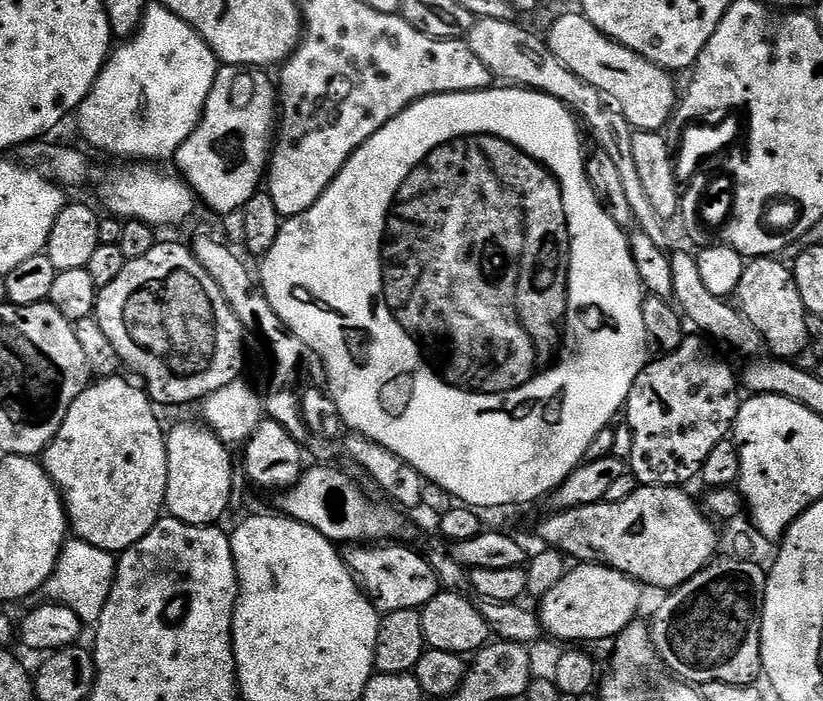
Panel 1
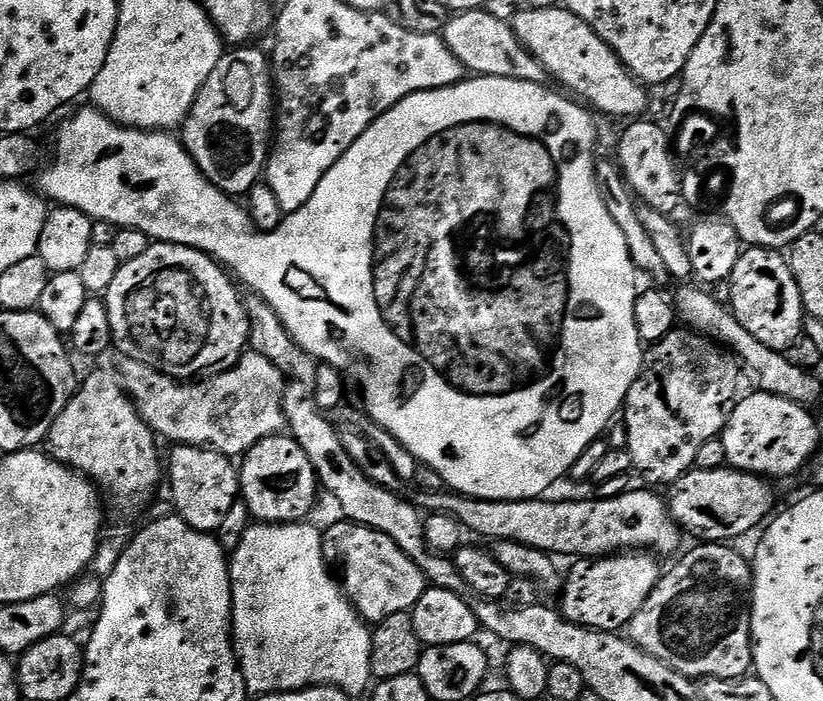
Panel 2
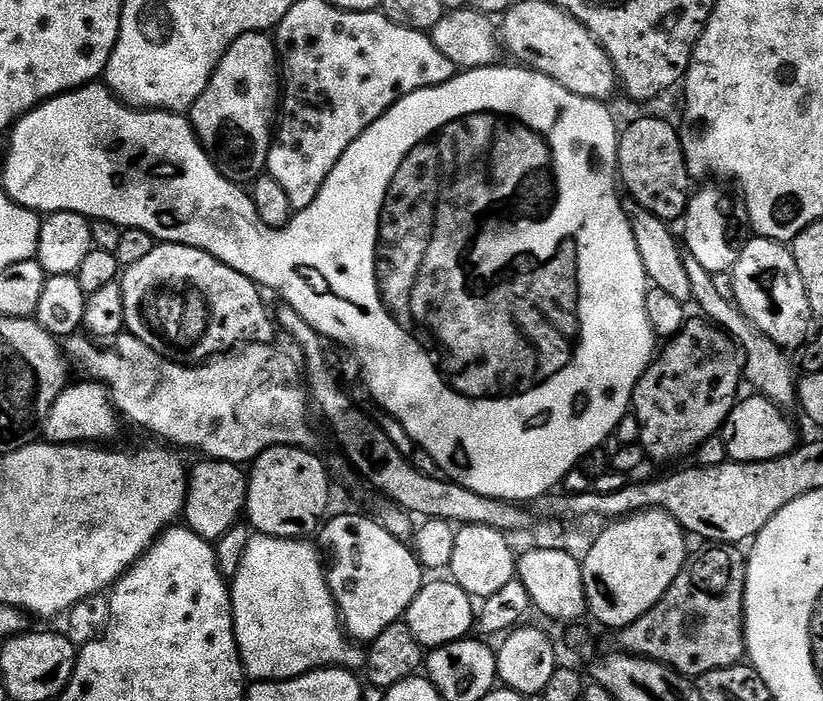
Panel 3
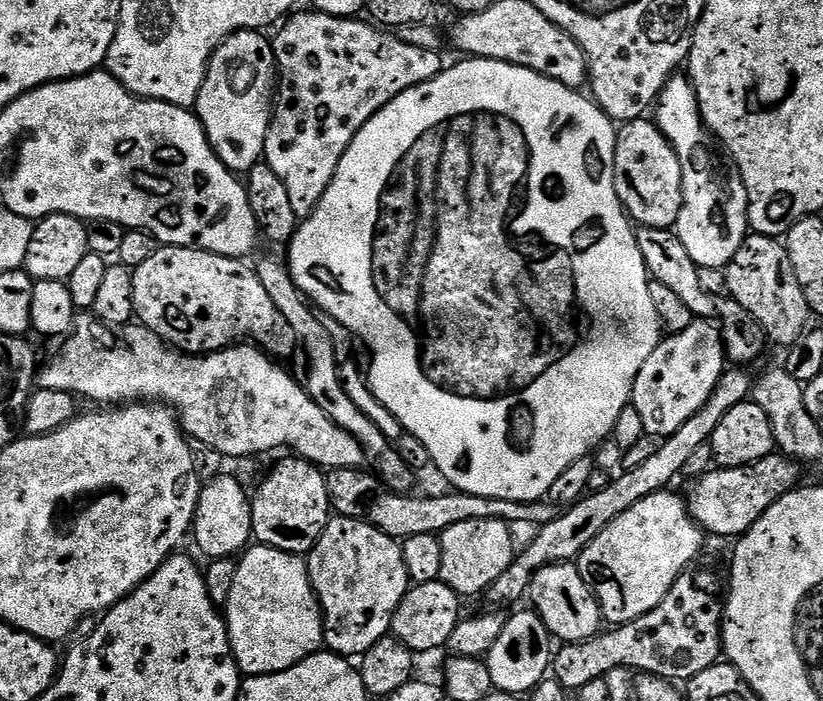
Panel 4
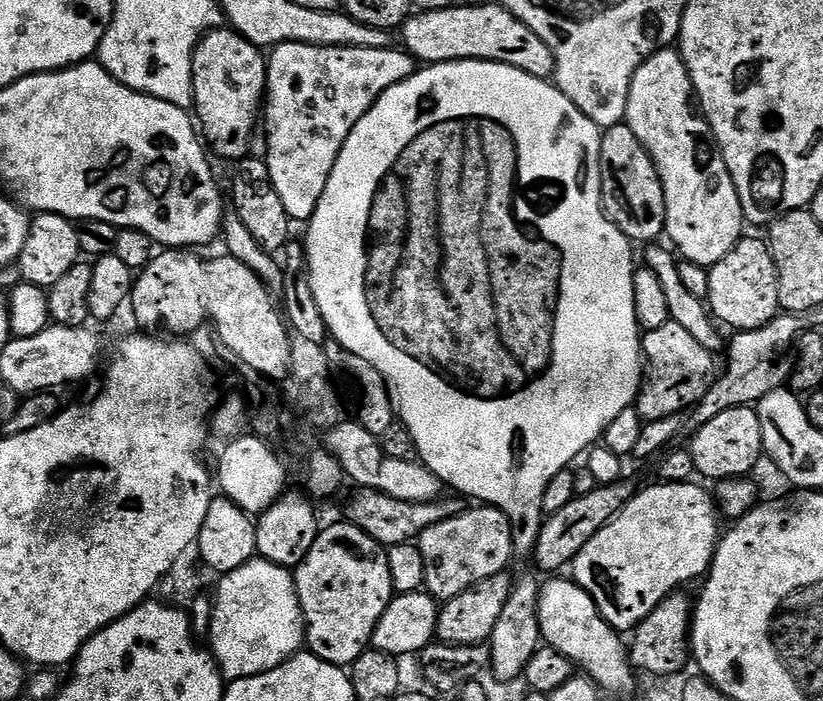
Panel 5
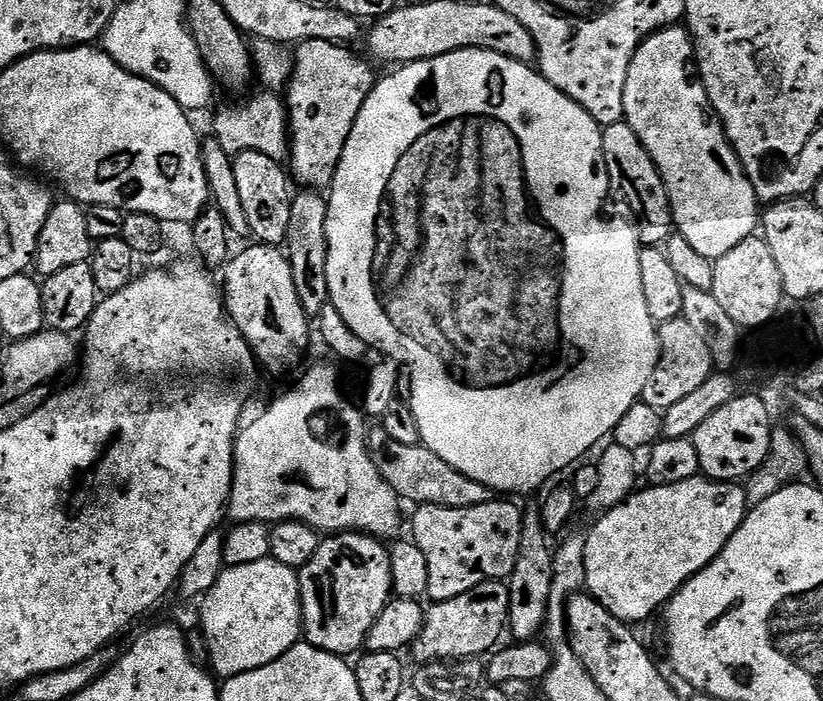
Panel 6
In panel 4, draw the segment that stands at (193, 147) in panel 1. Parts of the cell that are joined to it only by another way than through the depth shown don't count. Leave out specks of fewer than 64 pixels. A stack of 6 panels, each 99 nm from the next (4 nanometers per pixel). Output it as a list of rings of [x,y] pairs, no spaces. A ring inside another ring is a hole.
[[[238,30],[216,47],[194,105],[214,154],[233,174],[248,174],[263,161],[266,134],[272,125],[278,69],[272,40],[264,34],[260,30]]]

